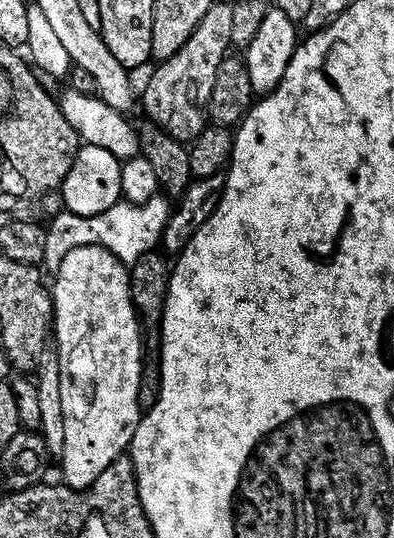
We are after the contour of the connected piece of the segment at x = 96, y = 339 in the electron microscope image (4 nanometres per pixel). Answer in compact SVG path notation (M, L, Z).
M92 244L91 246L75 246L75 250L67 252L67 258L55 269L54 280L51 280L51 295L53 297L53 323L52 335L55 337L55 351L59 362L59 394L63 398L63 454L59 458L61 464L60 479L69 488L89 488L107 466L115 458L119 458L128 449L131 438L139 426L143 409L139 406L139 382L141 381L141 365L143 363L143 351L141 352L141 340L143 341L143 329L140 320L137 319L137 311L131 298L129 289L129 268L121 263L115 254L111 254L103 246Z

